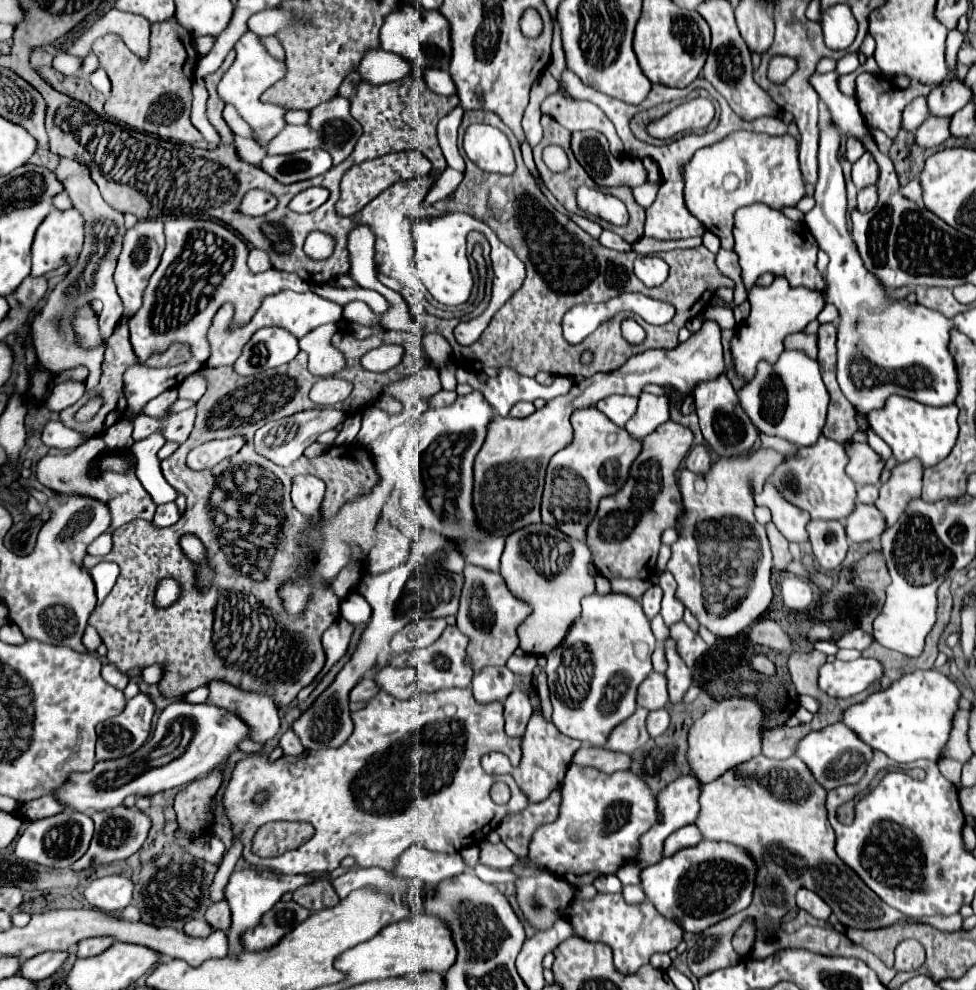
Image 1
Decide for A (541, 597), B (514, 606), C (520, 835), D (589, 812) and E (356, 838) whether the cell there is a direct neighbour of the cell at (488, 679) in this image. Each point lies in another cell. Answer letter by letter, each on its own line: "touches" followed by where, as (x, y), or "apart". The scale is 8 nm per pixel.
A: apart
B: touches (489, 666)
C: apart
D: apart
E: touches (482, 703)

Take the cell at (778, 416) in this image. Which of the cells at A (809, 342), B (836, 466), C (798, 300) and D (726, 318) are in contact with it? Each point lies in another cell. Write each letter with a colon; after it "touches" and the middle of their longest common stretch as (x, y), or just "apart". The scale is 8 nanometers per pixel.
A: touches (802, 353)
B: touches (810, 445)
C: touches (756, 371)
D: apart

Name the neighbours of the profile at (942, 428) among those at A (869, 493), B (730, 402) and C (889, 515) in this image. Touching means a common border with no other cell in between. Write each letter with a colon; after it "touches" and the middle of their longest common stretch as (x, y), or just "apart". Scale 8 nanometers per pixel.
A: apart
B: apart
C: touches (912, 459)

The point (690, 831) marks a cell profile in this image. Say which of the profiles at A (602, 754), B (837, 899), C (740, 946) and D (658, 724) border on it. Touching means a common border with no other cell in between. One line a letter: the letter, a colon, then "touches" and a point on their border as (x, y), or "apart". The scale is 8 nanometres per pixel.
A: apart
B: touches (699, 831)
C: apart
D: apart

